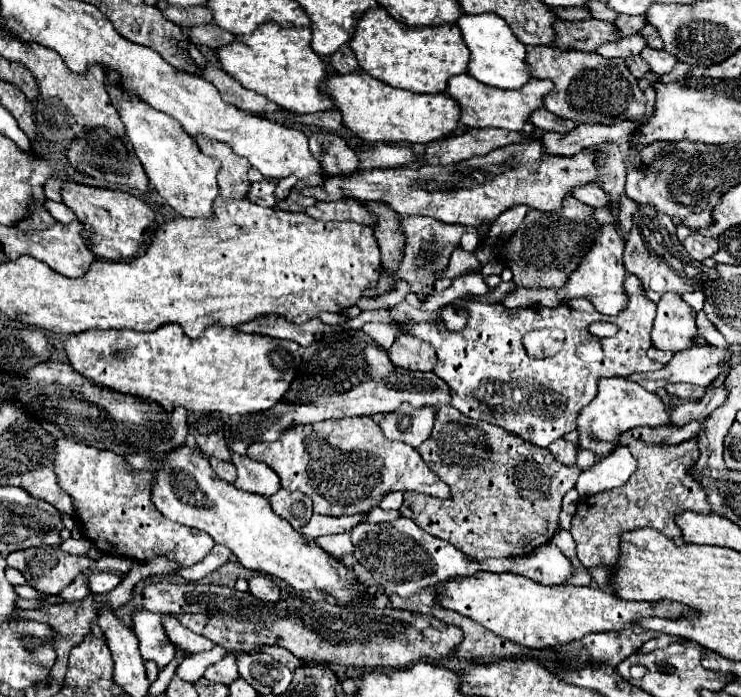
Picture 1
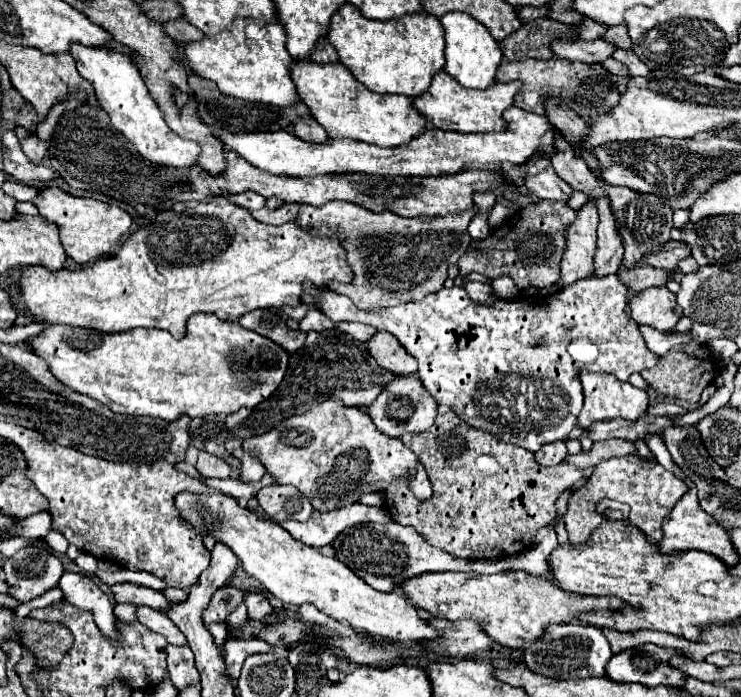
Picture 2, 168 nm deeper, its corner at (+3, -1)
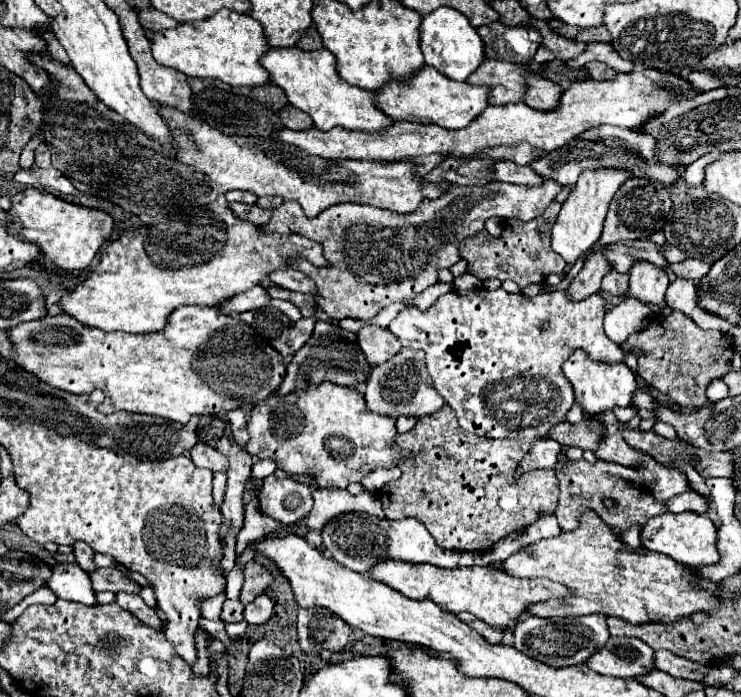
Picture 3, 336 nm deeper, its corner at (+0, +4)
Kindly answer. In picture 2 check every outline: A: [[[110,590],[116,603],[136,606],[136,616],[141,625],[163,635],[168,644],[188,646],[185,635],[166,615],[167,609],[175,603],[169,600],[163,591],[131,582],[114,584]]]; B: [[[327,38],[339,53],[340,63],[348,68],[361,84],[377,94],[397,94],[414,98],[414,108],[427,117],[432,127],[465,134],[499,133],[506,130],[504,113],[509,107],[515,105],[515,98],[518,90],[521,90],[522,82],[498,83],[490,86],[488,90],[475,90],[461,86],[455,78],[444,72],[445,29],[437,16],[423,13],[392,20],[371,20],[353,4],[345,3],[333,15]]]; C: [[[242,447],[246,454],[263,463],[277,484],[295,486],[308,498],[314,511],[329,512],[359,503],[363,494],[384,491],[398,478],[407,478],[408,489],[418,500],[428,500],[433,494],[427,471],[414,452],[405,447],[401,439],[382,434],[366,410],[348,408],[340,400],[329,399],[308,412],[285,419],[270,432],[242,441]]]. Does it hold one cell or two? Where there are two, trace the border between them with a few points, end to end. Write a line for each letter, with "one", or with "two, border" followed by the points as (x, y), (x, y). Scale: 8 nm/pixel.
A: two, border (136, 607), (145, 605), (165, 613)
B: two, border (443, 71), (439, 70), (431, 78), (431, 83), (424, 92), (414, 99)
C: one

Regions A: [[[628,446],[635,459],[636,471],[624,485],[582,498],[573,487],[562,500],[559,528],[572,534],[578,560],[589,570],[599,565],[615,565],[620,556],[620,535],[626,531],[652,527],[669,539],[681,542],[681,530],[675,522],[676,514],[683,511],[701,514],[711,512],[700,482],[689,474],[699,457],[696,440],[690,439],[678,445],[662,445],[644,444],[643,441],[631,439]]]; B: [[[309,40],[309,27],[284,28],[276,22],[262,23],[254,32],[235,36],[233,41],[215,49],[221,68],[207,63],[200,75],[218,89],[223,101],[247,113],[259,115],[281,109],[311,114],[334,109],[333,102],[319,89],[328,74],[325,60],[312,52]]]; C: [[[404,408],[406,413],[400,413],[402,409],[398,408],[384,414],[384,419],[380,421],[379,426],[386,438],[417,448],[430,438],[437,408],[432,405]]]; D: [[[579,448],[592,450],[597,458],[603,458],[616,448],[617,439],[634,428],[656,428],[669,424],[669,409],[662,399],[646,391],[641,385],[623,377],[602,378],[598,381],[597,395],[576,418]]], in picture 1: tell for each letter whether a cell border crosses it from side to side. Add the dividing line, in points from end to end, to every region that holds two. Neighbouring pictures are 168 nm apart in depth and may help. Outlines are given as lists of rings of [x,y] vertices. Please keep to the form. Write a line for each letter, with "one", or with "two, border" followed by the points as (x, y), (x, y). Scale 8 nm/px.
A: two, border (580, 498), (571, 516), (569, 530)
B: two, border (220, 68), (245, 88), (263, 95), (280, 108)
C: one
D: one

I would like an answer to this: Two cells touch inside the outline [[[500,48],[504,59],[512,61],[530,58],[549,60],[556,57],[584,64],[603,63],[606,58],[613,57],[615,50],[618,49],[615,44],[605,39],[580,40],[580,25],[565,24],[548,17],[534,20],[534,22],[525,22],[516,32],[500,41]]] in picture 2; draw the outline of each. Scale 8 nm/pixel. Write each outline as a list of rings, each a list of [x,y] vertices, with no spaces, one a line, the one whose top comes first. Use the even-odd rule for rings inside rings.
[[[548,17],[525,22],[516,32],[500,41],[500,48],[507,60],[549,60],[554,57],[551,43],[558,39],[579,40],[580,25],[565,24]]]
[[[558,39],[554,40],[551,46],[554,57],[584,64],[603,63],[606,58],[613,57],[615,50],[618,49],[615,44],[605,39],[593,41]]]

